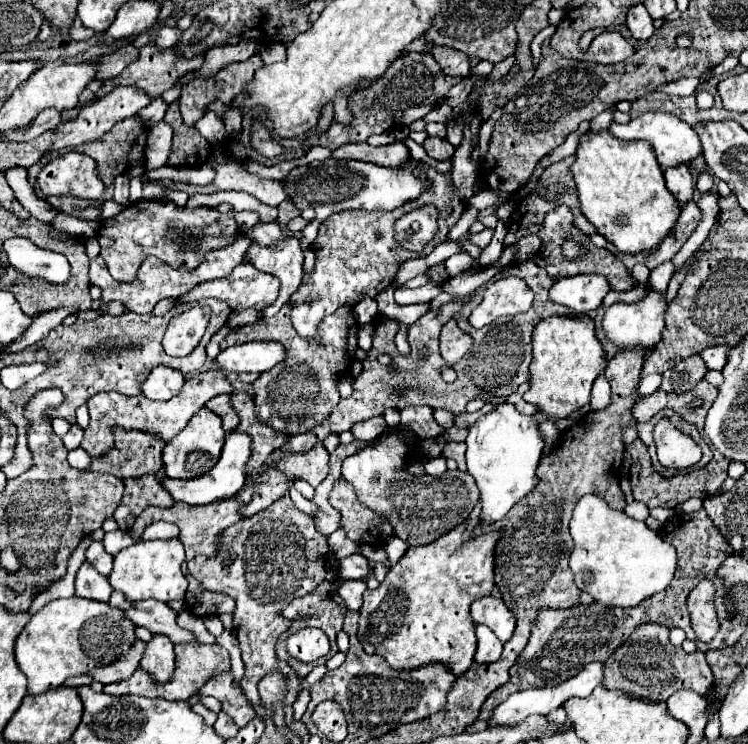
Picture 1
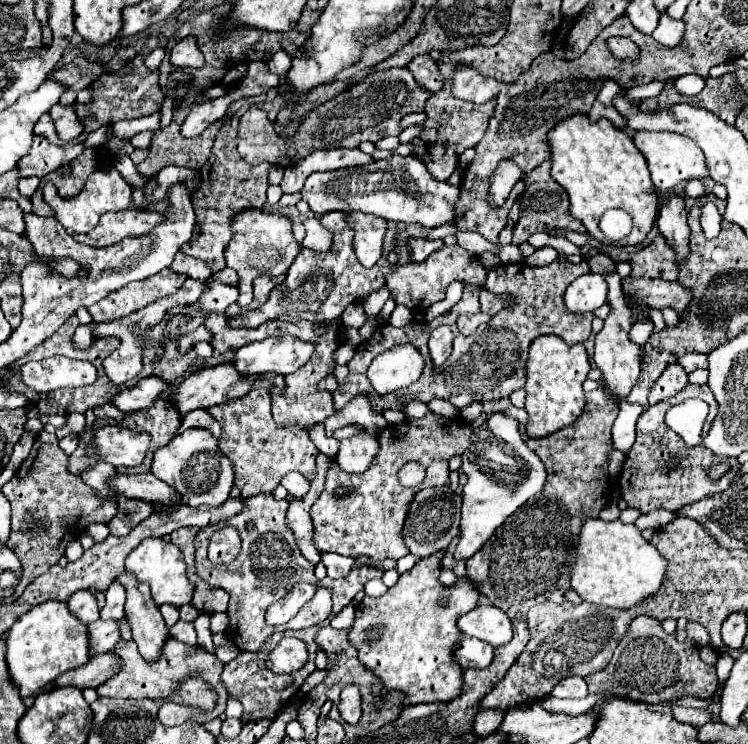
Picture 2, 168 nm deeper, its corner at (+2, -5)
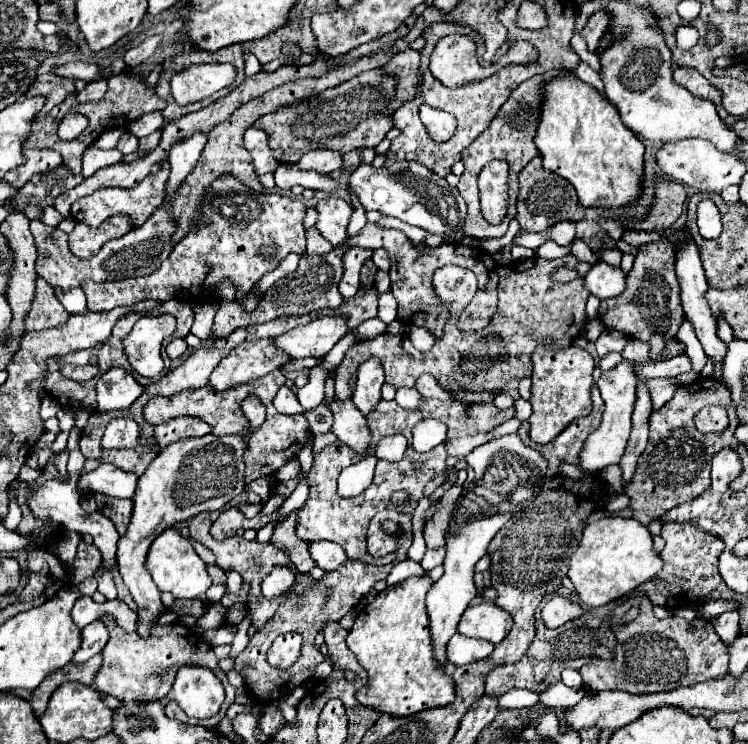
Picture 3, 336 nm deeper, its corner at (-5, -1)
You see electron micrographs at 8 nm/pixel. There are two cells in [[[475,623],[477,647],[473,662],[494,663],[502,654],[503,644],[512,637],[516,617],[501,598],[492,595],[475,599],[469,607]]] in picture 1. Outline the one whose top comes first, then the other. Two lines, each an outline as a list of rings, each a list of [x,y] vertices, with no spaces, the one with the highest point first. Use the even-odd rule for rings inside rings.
[[[492,595],[475,599],[469,607],[475,624],[486,625],[503,644],[512,637],[516,628],[516,617],[501,598]]]
[[[475,624],[475,632],[477,647],[473,662],[488,664],[498,661],[503,650],[503,643],[500,639],[486,625]]]

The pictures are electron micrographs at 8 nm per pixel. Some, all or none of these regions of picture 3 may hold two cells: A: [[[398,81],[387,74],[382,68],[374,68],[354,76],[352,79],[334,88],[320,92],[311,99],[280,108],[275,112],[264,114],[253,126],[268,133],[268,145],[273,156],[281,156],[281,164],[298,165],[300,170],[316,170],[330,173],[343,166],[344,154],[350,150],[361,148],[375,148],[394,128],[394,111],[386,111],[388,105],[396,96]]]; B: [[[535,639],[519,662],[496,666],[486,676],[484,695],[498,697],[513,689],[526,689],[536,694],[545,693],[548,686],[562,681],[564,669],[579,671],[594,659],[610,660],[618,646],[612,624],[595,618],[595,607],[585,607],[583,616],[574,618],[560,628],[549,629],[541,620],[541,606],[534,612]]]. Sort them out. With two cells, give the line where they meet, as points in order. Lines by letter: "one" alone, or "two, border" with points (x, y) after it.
A: two, border (343, 154), (337, 149), (315, 147), (309, 149), (298, 160), (298, 164)
B: one

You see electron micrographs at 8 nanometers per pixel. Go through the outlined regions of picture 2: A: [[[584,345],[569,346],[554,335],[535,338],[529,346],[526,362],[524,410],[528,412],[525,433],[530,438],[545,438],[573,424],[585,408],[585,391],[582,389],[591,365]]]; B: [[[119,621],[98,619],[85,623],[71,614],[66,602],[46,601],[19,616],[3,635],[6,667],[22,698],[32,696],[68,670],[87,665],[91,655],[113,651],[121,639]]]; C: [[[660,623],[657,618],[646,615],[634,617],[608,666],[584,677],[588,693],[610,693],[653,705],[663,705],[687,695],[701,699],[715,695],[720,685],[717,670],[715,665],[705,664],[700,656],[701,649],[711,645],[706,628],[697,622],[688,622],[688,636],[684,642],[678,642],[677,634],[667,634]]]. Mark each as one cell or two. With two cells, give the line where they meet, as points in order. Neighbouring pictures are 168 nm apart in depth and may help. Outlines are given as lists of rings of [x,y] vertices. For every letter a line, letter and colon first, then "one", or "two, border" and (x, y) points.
A: one
B: two, border (87, 623), (86, 629), (91, 654)
C: one

